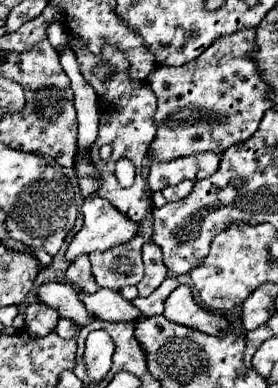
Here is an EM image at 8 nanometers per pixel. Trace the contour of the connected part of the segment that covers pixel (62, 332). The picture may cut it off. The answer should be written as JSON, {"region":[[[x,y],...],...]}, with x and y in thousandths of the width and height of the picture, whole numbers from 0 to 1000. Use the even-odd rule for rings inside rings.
{"region":[[[212,820],[212,835],[205,835],[205,845],[198,845],[198,856],[205,856],[205,866],[219,866],[219,871],[270,871],[270,861],[277,861],[277,840],[255,830],[255,825],[234,825],[234,820]]]}

